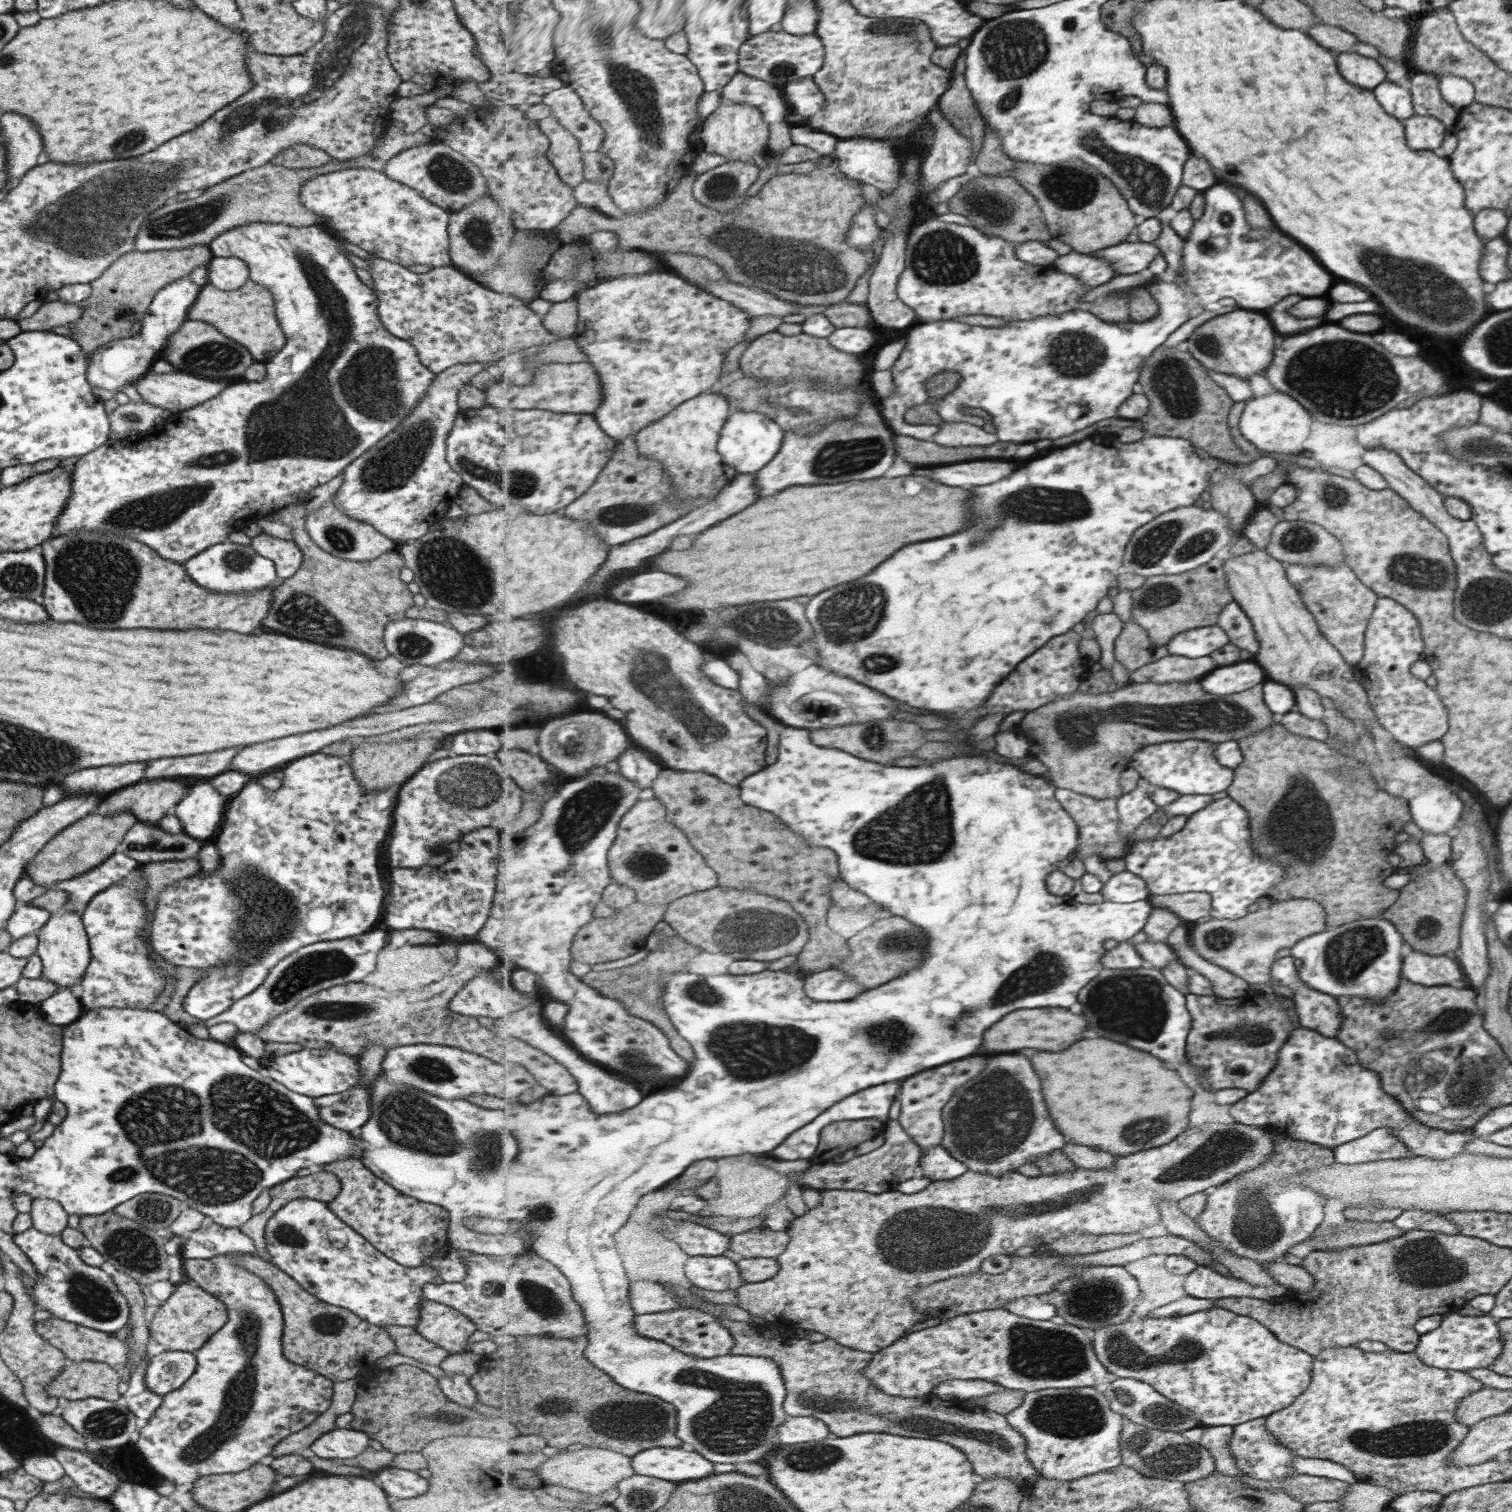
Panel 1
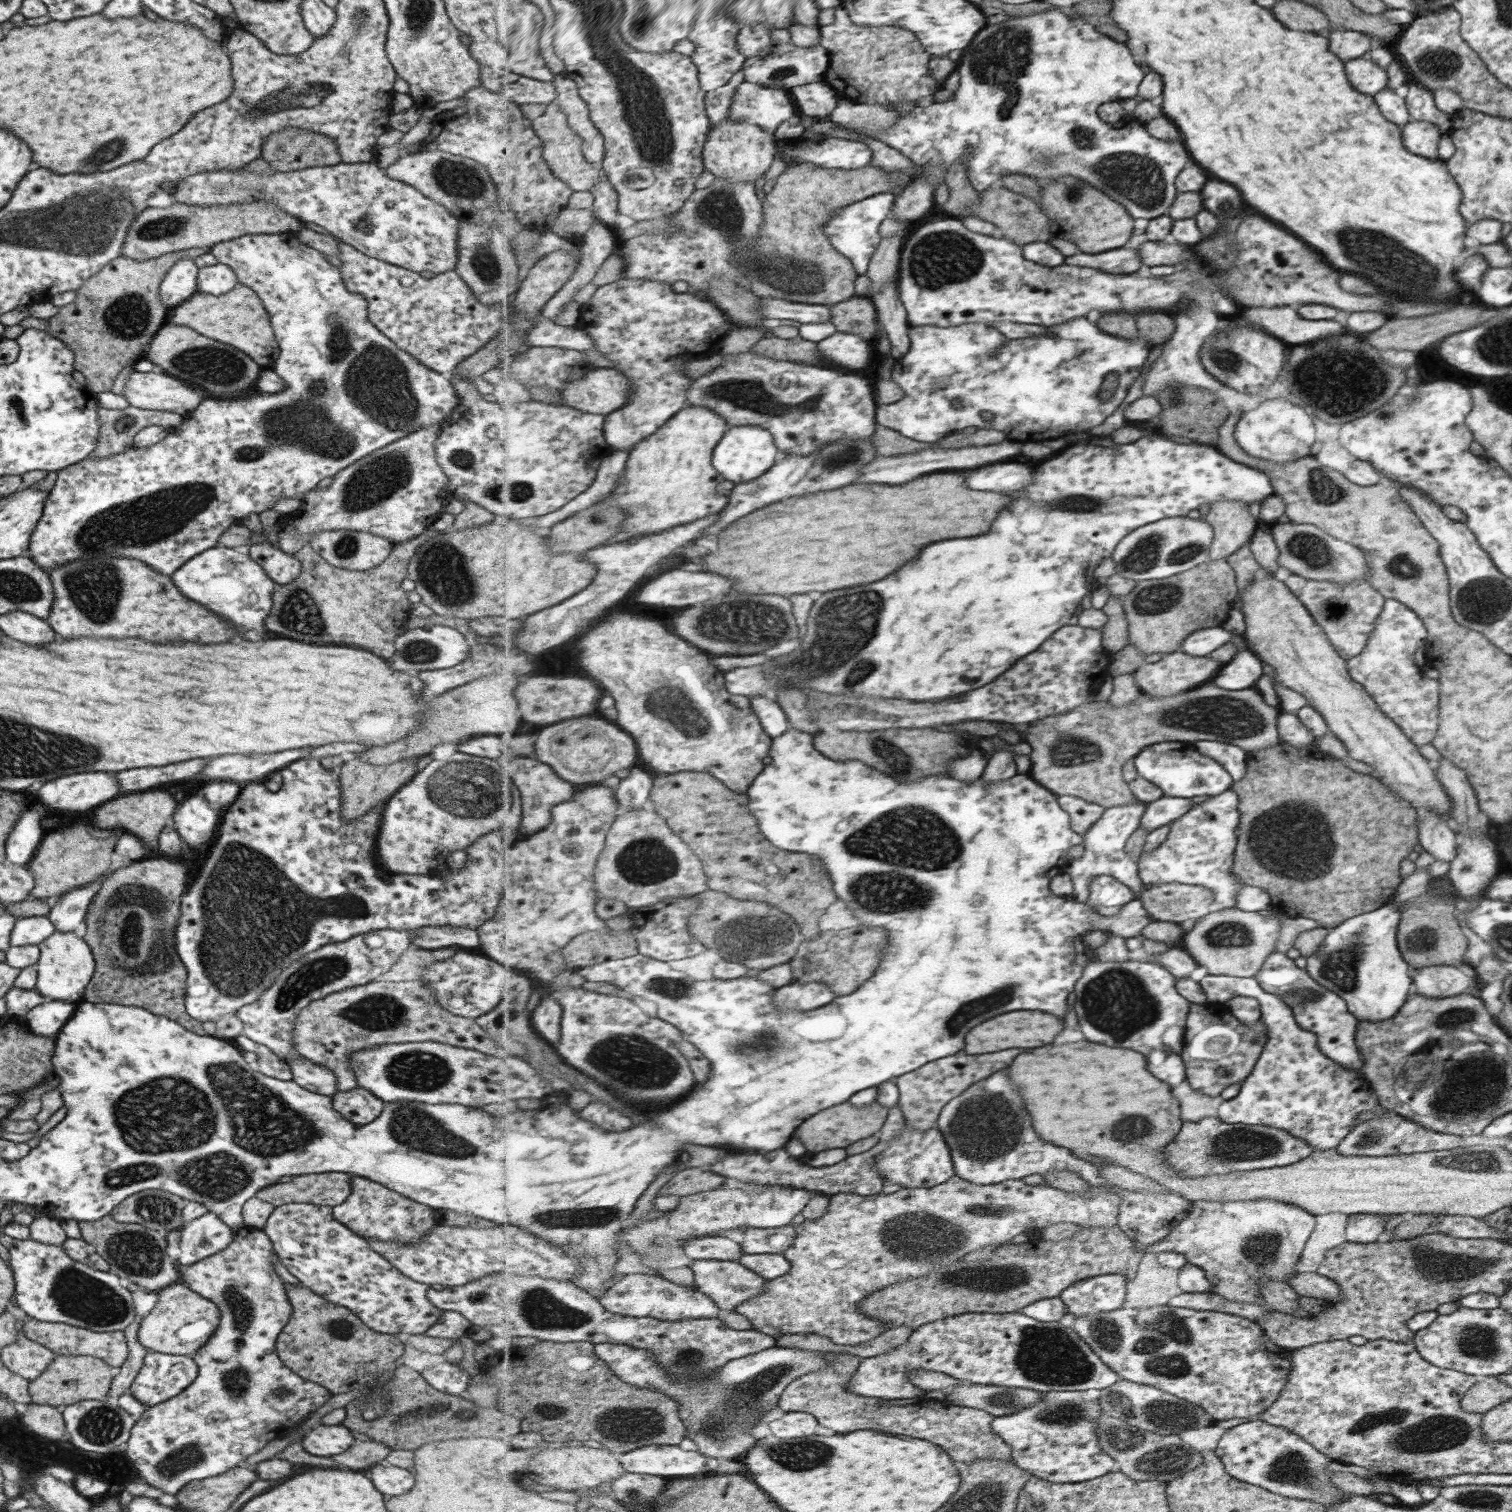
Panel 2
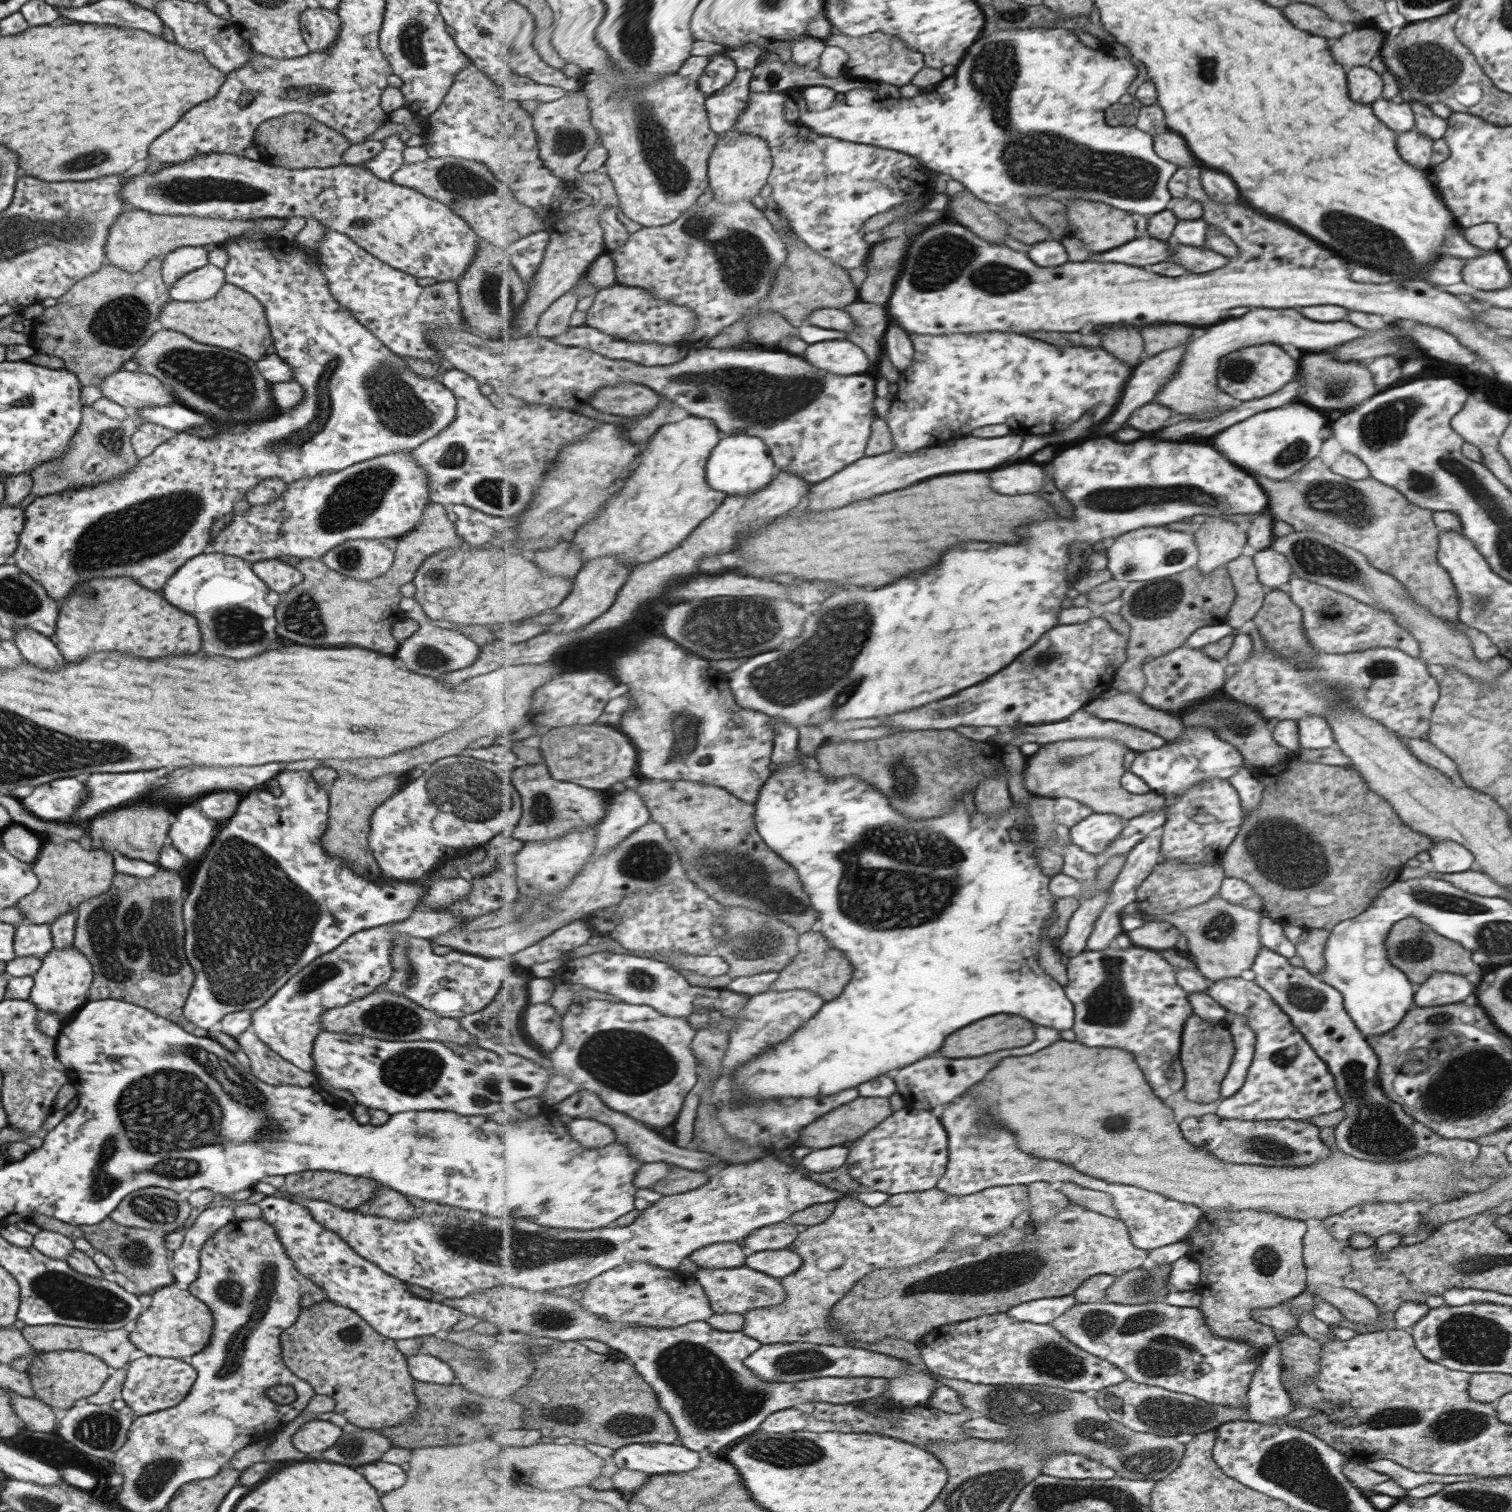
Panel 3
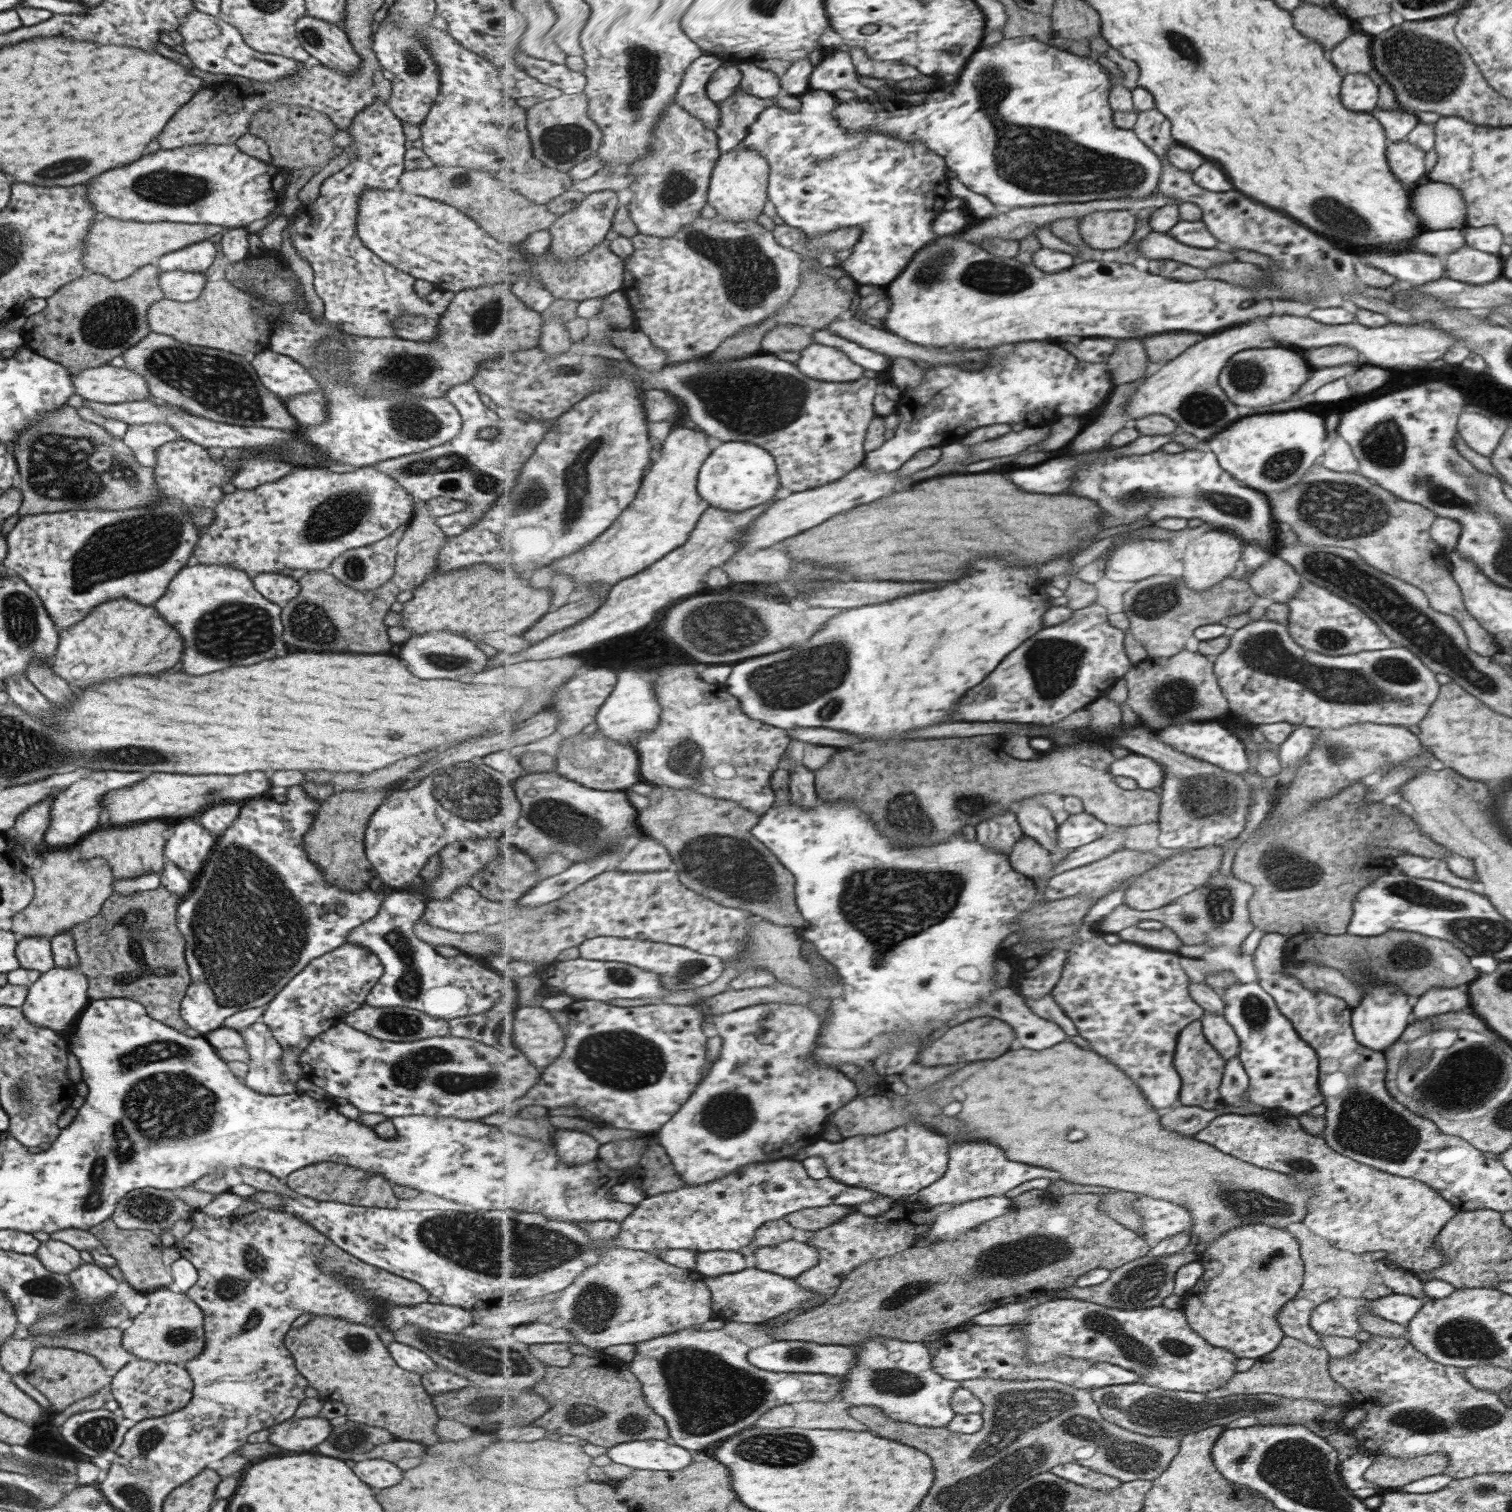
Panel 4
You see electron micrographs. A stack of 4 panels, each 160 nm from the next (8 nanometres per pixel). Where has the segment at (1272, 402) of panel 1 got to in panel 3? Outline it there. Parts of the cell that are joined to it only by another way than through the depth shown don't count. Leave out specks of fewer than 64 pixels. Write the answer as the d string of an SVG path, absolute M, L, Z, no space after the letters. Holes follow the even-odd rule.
M1285 404L1275 410L1253 414L1215 434L1211 447L1225 455L1236 467L1241 466L1255 479L1256 476L1282 481L1291 476L1317 456L1321 438L1319 430L1325 426L1325 418L1301 404ZM1215 444L1215 446L1213 446Z

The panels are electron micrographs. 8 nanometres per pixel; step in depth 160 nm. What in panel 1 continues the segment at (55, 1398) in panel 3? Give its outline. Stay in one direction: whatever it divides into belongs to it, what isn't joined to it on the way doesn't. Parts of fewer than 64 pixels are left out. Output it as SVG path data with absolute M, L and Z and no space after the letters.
M82 1360L63 1366L59 1374L48 1382L44 1391L59 1400L81 1400L100 1398L116 1401L120 1395L117 1384L120 1374L107 1364L97 1361Z

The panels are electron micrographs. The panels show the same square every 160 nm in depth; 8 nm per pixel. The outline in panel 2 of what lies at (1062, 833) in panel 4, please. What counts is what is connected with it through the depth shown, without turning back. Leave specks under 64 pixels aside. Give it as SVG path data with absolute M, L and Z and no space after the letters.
M1133 803L1131 805L1114 806L1106 809L1103 816L1091 827L1089 832L1083 834L1085 853L1078 859L1072 860L1066 867L1075 882L1075 895L1077 902L1085 903L1091 897L1090 886L1097 876L1114 876L1135 892L1135 898L1140 899L1144 882L1140 877L1138 863L1126 851L1131 835L1141 826L1142 818L1148 805Z

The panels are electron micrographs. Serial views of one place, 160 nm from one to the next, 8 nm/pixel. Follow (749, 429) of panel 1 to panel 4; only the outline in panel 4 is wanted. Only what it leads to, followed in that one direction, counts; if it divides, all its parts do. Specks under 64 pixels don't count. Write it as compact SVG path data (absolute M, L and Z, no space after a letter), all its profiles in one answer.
M724 442L713 449L698 481L699 494L711 507L738 513L771 501L781 486L776 458L765 447L751 442Z

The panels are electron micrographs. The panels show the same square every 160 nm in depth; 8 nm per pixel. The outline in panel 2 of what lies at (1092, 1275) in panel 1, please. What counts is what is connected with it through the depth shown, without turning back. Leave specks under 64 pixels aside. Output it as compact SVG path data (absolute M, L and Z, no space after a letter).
M1119 1273L1095 1275L1073 1283L1060 1297L1066 1302L1069 1314L1099 1315L1121 1309L1127 1296L1127 1281L1127 1276Z

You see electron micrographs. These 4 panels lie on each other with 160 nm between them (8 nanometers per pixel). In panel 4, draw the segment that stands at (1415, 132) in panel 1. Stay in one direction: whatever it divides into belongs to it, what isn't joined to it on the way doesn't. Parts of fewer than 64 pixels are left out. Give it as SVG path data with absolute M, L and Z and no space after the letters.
M1401 141L1390 143L1387 153L1389 170L1403 186L1415 184L1424 179L1424 152L1417 150L1417 146Z

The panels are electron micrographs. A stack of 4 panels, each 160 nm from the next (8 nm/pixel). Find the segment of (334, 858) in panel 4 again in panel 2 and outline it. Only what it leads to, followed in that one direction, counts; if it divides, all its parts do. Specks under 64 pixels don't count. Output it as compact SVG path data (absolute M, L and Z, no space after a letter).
M361 755L342 763L338 775L342 794L342 806L339 809L341 821L348 823L373 807L383 807L388 798L417 772L416 760L417 758L403 759L386 765L372 765Z

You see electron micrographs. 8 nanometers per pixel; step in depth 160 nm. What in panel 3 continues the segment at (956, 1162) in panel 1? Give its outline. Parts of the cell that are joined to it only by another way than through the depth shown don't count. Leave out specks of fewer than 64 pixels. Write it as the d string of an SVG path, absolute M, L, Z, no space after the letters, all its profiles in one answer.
M905 1107L897 1113L893 1113L887 1121L875 1129L862 1134L860 1138L861 1140L852 1143L847 1162L851 1164L851 1176L857 1182L861 1182L863 1186L867 1186L867 1190L886 1192L891 1196L903 1193L921 1193L935 1189L947 1173L950 1162L948 1132L940 1118L935 1118L930 1111Z

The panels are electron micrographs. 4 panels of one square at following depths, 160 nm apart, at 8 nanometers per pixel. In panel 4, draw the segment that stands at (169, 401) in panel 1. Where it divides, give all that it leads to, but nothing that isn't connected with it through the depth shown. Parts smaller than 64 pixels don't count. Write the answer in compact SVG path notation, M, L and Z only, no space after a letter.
M107 364L83 369L79 374L72 375L72 383L74 393L81 396L84 401L102 404L120 404L137 400L145 401L150 394L144 378L140 374L127 370L124 366L115 367Z

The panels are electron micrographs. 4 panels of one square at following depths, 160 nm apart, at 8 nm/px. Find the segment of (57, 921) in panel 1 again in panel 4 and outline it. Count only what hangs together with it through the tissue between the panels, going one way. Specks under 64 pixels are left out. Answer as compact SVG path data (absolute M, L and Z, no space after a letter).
M53 966L44 973L41 973L28 986L25 1000L19 1008L23 1016L31 1024L50 1028L57 1034L65 1036L73 1029L73 1024L78 1019L78 1014L89 1001L86 993L87 987L87 976L79 973L76 966L71 968Z

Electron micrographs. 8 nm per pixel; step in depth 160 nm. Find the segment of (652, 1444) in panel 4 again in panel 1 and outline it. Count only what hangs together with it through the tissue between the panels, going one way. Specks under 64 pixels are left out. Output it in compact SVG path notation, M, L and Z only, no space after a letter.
M655 1447L653 1450L644 1450L632 1457L635 1472L645 1476L655 1476L671 1482L683 1482L707 1478L715 1472L715 1463L703 1458L697 1451L683 1450L681 1447Z

